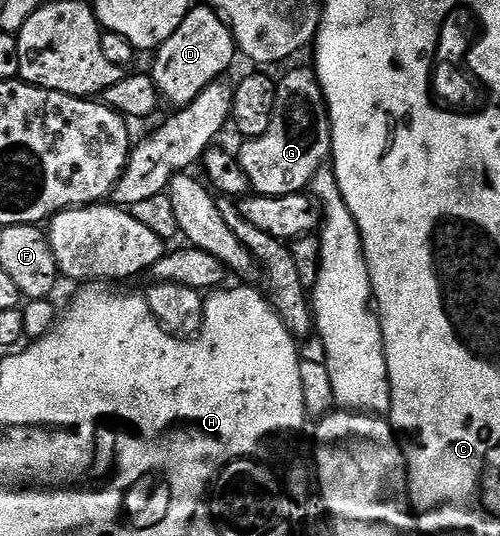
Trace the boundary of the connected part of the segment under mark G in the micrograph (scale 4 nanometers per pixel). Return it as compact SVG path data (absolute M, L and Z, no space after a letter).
M310 66L307 67L295 67L283 80L280 78L276 82L277 101L273 105L273 121L269 121L269 129L265 129L261 137L246 140L242 144L244 147L237 151L239 164L241 169L245 169L245 177L249 177L252 192L306 192L311 178L328 162L331 154L331 114L327 112L327 101L323 97L318 74Z

